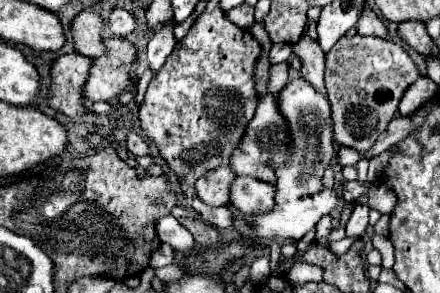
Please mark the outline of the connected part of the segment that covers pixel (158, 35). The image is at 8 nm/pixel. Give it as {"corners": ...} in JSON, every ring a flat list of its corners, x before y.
{"corners":[[170,20,168,24,160,26,160,30,156,30,148,42,148,64,152,66,152,70,156,72,164,60,168,58,170,50,176,46,176,38,174,38,174,28,176,28,176,20]]}

